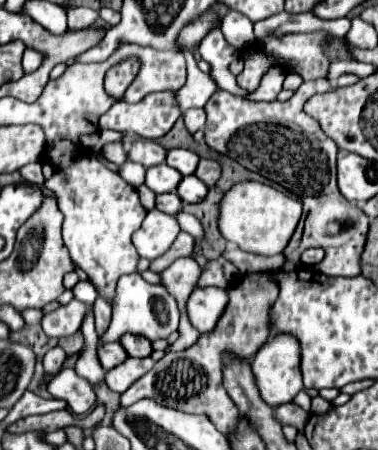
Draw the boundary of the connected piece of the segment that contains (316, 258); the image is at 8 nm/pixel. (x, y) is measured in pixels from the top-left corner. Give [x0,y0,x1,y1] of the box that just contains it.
[301,249,325,265]

